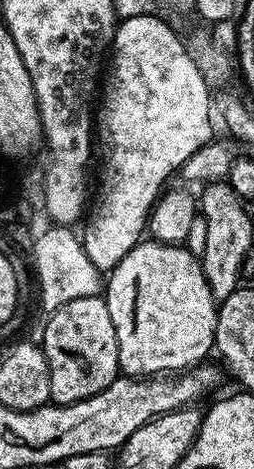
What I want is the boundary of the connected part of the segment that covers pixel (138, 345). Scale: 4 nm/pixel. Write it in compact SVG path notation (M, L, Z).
M140 240L131 248L129 255L125 255L125 259L110 270L105 281L105 300L109 307L109 319L113 319L113 327L117 331L119 368L128 377L175 375L206 362L207 352L215 349L217 302L209 291L200 258L194 257L182 244Z

